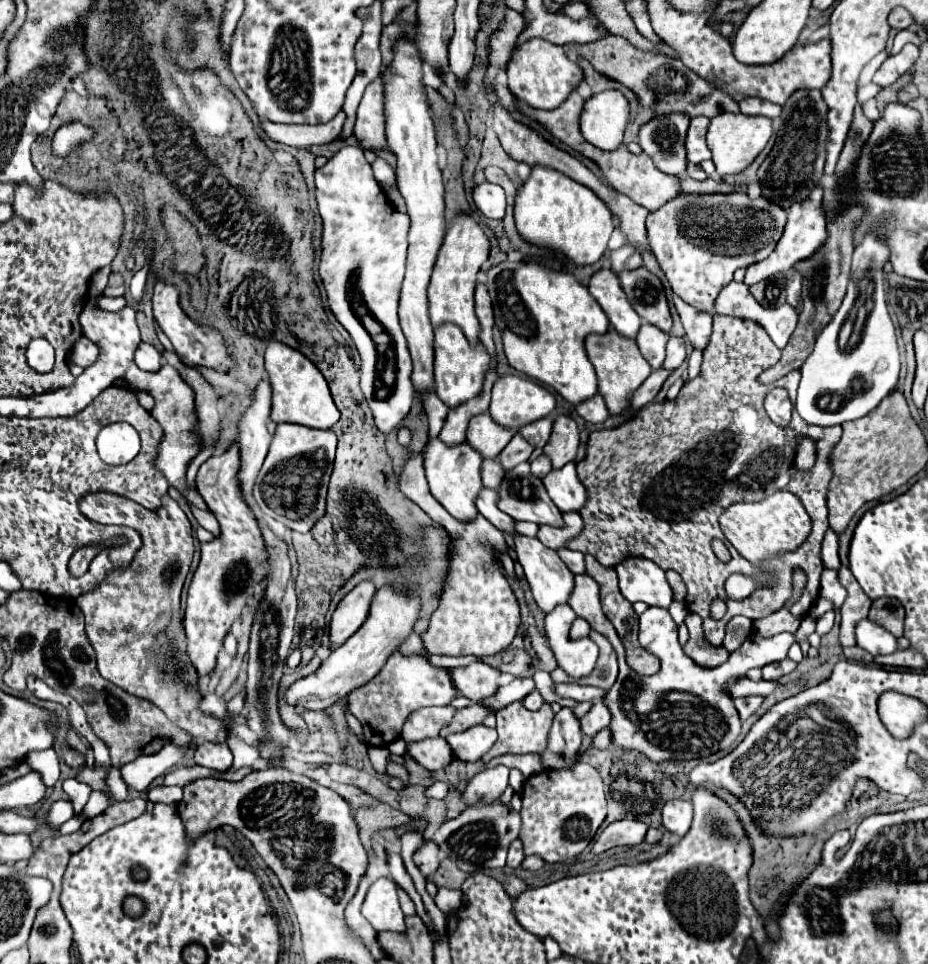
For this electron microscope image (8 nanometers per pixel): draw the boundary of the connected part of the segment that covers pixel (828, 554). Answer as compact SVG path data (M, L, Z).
M829 528L821 546L821 560L823 568L829 570L839 570L839 556L837 556L837 534Z

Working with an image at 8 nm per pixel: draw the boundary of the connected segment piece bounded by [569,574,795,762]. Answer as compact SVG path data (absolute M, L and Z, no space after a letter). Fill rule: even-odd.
M577 576L569 606L577 612L577 616L585 618L593 630L601 632L611 642L619 658L617 682L603 698L603 704L613 716L609 726L611 746L615 750L639 750L651 762L707 758L719 750L729 748L741 732L741 720L733 698L725 692L725 686L739 676L745 678L747 670L761 668L761 642L795 642L795 634L781 632L771 638L763 638L753 632L735 652L731 652L727 662L715 668L695 664L683 652L681 644L673 642L669 644L669 656L665 656L661 662L661 670L653 676L639 676L625 664L623 644L613 624L601 610L599 592L601 586L591 576Z

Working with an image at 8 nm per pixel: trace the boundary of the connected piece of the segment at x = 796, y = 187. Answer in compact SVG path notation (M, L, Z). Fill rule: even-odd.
M797 90L789 102L785 102L781 112L781 128L773 150L761 164L757 176L763 188L763 196L771 202L789 210L793 202L805 200L823 176L825 156L827 156L827 106L819 90Z

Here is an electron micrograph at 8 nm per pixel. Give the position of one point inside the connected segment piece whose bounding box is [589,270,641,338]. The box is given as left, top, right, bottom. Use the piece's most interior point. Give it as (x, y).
(604, 286)

